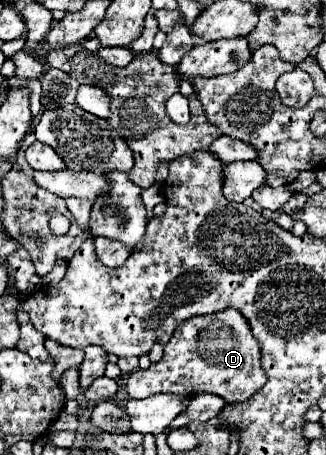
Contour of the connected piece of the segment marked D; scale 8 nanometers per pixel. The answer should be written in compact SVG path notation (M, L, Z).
M227 308L207 316L193 316L175 328L159 362L153 362L147 370L135 370L129 374L125 390L131 398L147 398L159 392L179 396L209 392L227 402L247 400L267 380L259 356L259 344L239 310Z

